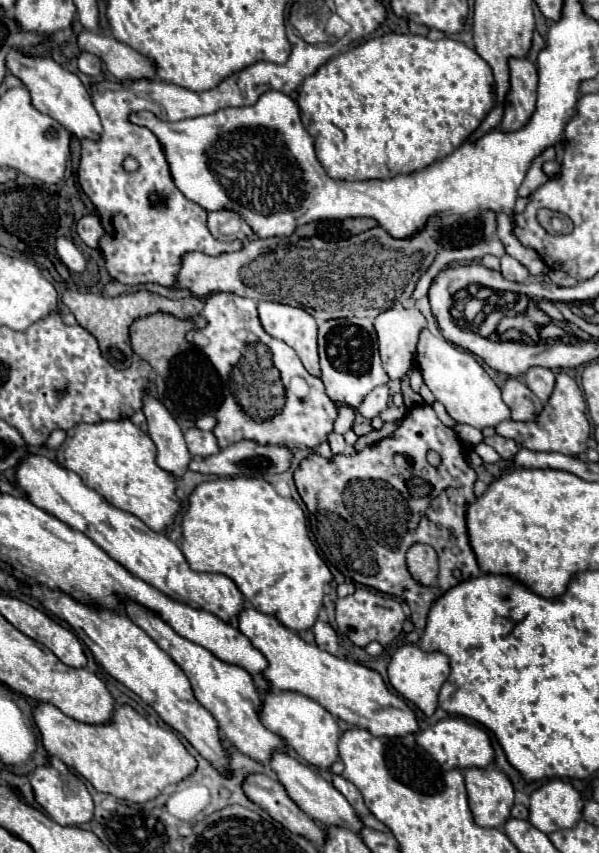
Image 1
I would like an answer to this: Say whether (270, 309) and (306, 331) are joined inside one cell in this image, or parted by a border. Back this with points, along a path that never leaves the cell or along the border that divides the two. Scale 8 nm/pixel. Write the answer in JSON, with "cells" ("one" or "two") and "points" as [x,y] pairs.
{"cells":"one","points":[[297,316]]}

